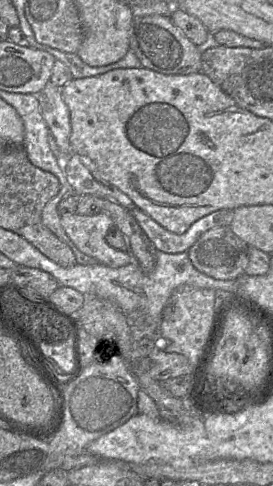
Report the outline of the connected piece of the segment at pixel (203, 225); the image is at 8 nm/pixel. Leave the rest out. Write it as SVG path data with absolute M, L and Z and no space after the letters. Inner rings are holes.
M132 207L130 212L154 248L171 254L188 251L203 233L214 227L229 226L234 216L233 210L217 210L195 221L186 232L175 234L161 227L137 207Z

